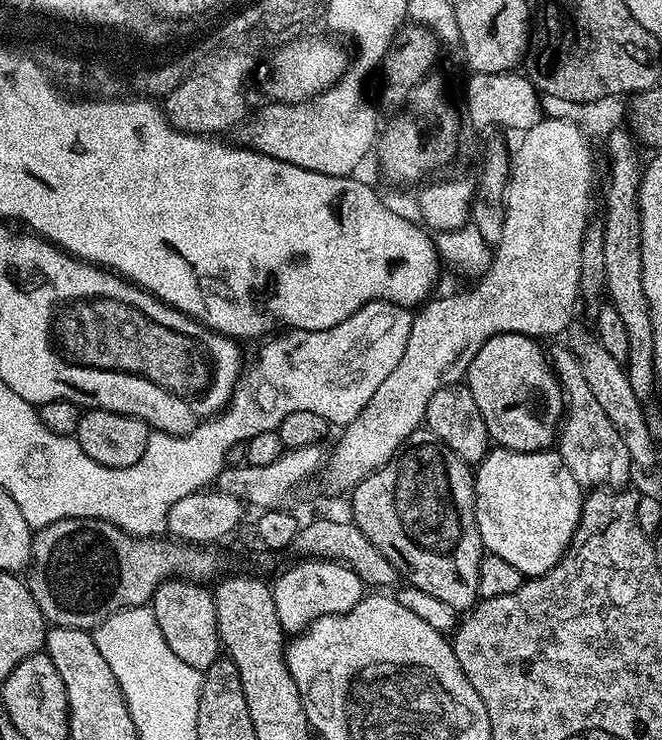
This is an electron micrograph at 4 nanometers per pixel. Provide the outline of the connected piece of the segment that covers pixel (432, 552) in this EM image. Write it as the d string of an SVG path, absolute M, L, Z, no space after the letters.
M418 430L402 442L402 446L382 467L371 472L366 479L351 489L352 516L355 524L389 562L397 573L404 576L411 587L434 594L441 602L447 602L457 610L468 610L477 603L478 566L486 549L476 521L476 489L473 469L446 442L438 439L433 432Z

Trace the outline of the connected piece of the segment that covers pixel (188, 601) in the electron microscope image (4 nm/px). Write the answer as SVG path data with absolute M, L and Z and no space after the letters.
M169 578L158 585L150 601L154 618L158 618L158 630L162 630L162 638L166 638L166 646L170 646L186 666L201 670L222 656L215 598L204 587L203 583L191 578Z

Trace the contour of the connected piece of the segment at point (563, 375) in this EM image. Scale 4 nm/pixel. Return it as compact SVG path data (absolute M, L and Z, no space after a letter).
M564 346L551 349L550 363L566 397L566 411L558 429L558 451L562 462L566 462L570 474L574 474L581 489L619 490L625 487L629 483L628 475L634 472L630 450L626 450L626 442L618 438L618 430L614 430L610 418L606 418L602 406L598 406L594 399L578 358L572 353L571 347Z

